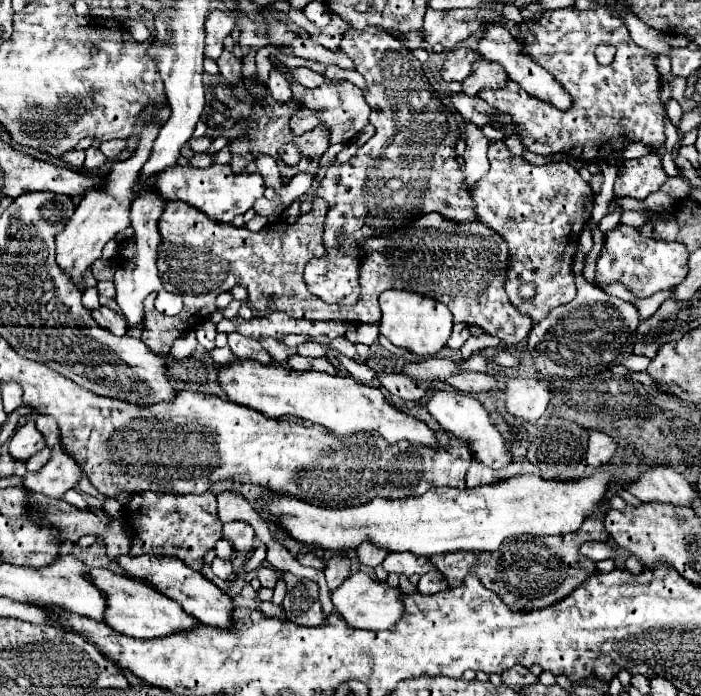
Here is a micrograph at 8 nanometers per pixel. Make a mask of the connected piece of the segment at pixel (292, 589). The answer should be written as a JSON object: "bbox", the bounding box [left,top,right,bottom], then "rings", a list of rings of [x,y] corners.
{"bbox":[284,574,328,626],"rings":[[[284,574],[284,580],[288,584],[288,592],[284,596],[284,610],[290,622],[302,624],[302,626],[318,626],[322,624],[328,614],[322,610],[320,604],[320,588],[314,580],[294,576],[294,574]]]}

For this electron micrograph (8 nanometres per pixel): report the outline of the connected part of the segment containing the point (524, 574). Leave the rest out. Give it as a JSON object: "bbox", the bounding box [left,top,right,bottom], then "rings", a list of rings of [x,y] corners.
{"bbox":[430,518,608,610],"rings":[[[588,518],[582,528],[574,534],[564,534],[564,536],[536,536],[528,538],[526,546],[524,544],[508,544],[502,552],[494,554],[474,554],[474,552],[458,552],[458,554],[434,554],[430,560],[438,566],[438,570],[446,576],[448,584],[460,586],[462,578],[466,574],[474,572],[482,584],[496,594],[512,608],[512,610],[538,610],[554,604],[556,600],[562,600],[568,596],[578,584],[582,584],[594,570],[596,564],[588,558],[582,558],[578,554],[580,544],[588,540],[608,540],[608,532],[604,524],[596,518]]]}

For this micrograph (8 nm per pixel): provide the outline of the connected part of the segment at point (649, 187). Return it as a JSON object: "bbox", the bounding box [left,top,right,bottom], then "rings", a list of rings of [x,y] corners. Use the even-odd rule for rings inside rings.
{"bbox":[614,154,666,200],"rings":[[[648,154],[634,160],[624,160],[626,170],[616,178],[614,196],[632,196],[636,200],[644,200],[650,192],[656,192],[664,180],[666,172],[662,168],[662,160],[656,154]]]}

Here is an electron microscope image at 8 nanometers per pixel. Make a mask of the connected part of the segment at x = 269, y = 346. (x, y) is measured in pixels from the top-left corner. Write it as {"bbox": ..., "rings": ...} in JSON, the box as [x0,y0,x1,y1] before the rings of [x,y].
{"bbox":[260,338,296,364],"rings":[[[260,338],[264,350],[272,356],[274,362],[282,362],[286,364],[290,360],[290,356],[296,354],[296,348],[288,348],[282,340],[276,340],[276,338]]]}

